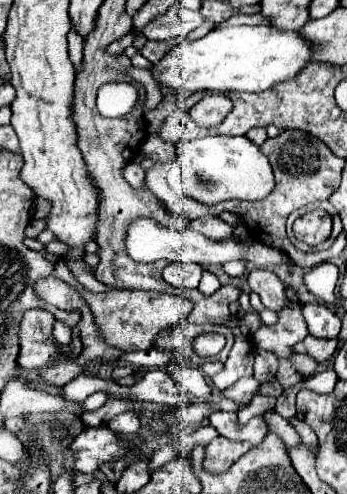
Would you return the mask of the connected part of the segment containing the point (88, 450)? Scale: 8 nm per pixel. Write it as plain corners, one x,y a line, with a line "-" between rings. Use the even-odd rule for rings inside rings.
106,426
86,428
70,442
68,448
74,454
74,470
84,474
94,474
102,464
126,454
126,444
120,442

